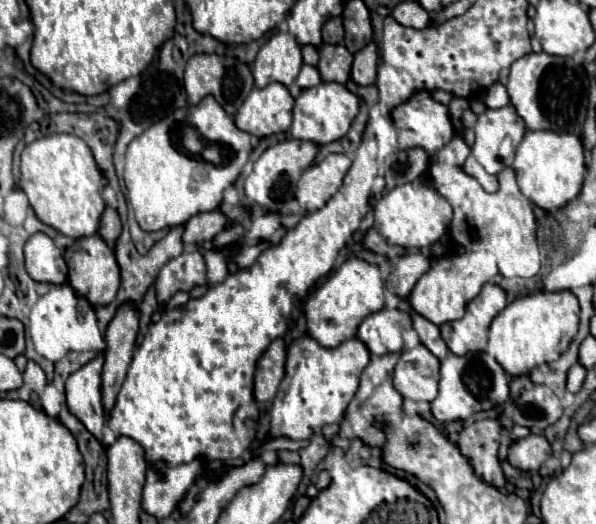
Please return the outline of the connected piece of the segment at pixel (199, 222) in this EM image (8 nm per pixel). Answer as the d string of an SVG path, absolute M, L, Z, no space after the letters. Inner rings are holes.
M211 211L203 215L195 215L185 223L185 233L183 233L183 243L205 243L213 241L217 233L221 233L227 227L227 219L221 211Z

